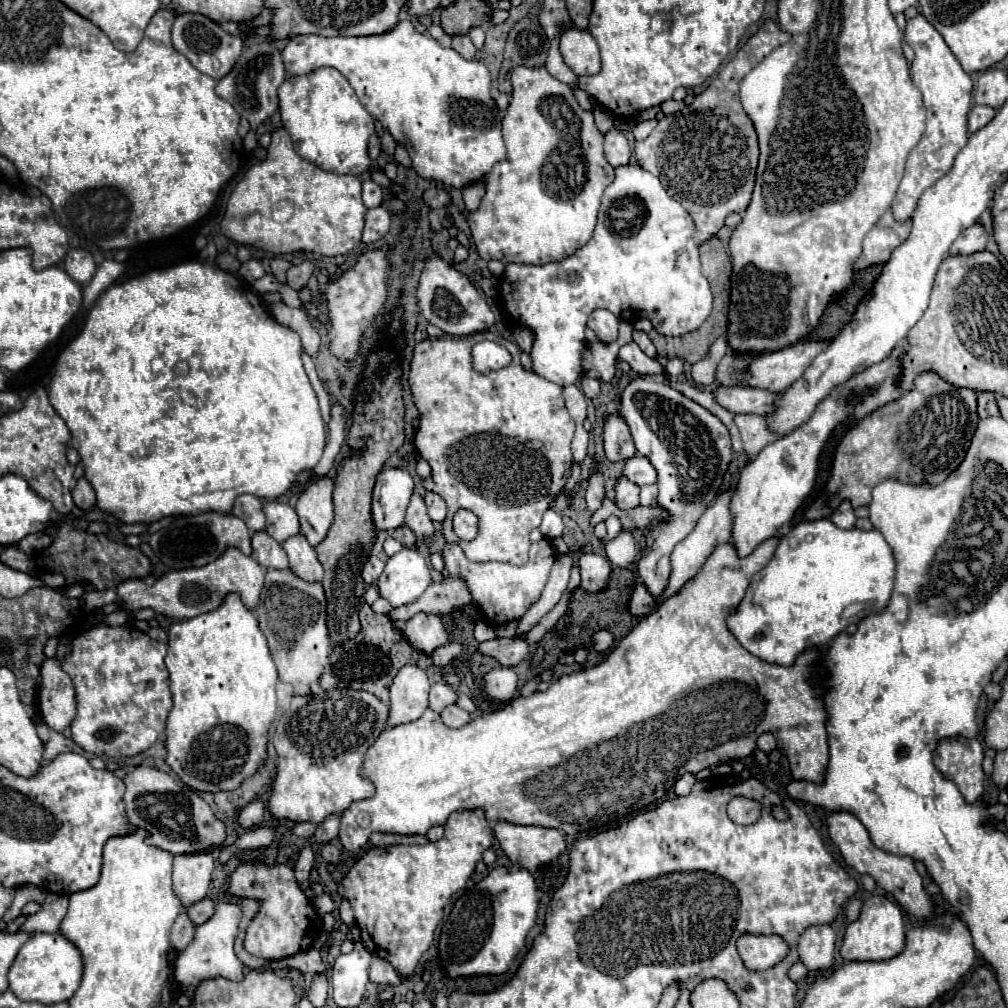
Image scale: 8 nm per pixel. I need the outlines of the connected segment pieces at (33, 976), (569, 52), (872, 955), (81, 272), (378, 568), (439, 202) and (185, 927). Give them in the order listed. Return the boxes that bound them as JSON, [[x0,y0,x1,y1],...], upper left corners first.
[[9,933,83,1005],[561,29,601,75],[839,895,905,961],[63,249,97,287],[361,555,385,585],[423,187,451,209],[171,913,195,951]]

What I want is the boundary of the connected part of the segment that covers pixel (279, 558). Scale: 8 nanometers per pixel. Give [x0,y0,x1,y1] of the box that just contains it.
[253,531,287,569]

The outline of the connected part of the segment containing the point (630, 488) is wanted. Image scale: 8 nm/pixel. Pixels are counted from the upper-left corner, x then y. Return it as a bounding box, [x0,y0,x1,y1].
[615,477,639,509]

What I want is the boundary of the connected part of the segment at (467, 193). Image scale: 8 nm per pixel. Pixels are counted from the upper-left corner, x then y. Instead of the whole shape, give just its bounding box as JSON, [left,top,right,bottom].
[463,181,485,211]

